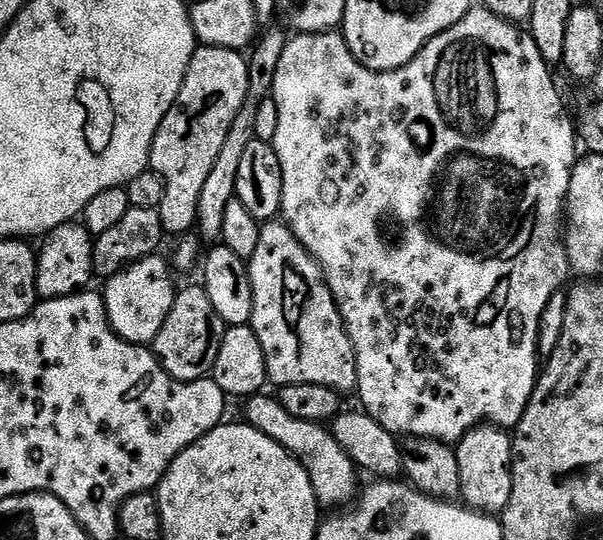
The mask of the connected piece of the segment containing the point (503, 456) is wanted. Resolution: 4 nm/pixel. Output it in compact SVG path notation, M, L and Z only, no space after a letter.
M479 424L458 439L454 455L460 472L461 501L483 514L501 515L508 500L512 500L514 444L511 435L503 427Z

